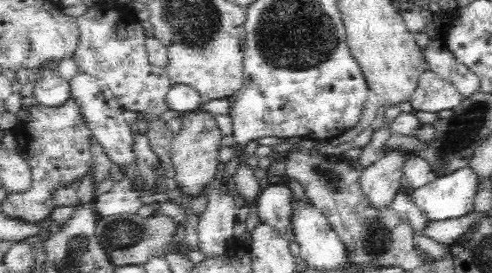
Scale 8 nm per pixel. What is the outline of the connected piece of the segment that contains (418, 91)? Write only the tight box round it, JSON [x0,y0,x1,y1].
[410,70,464,113]

